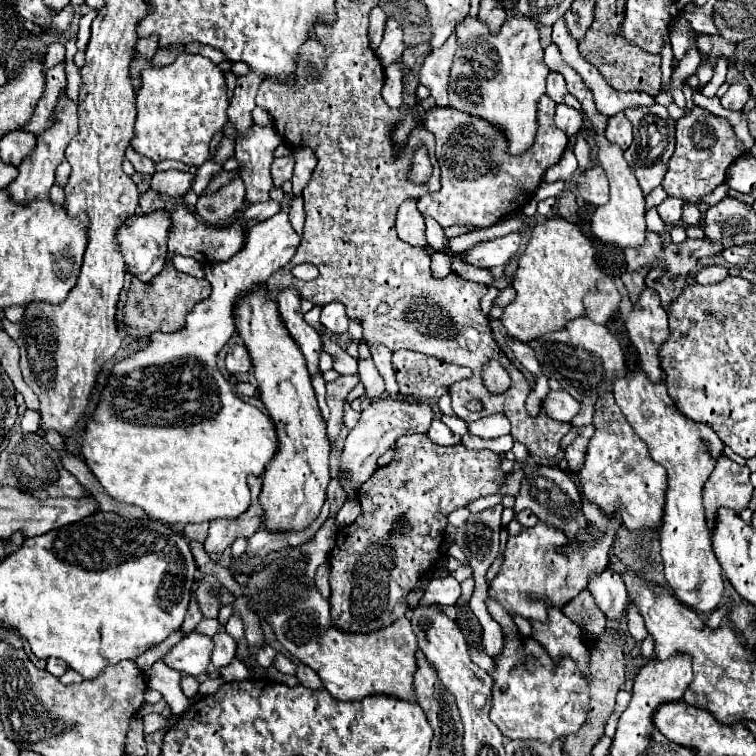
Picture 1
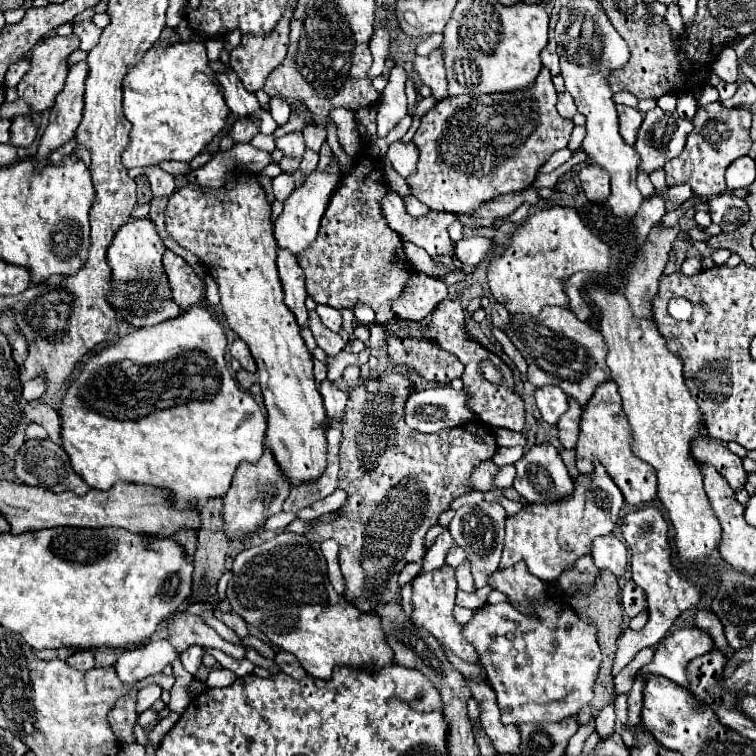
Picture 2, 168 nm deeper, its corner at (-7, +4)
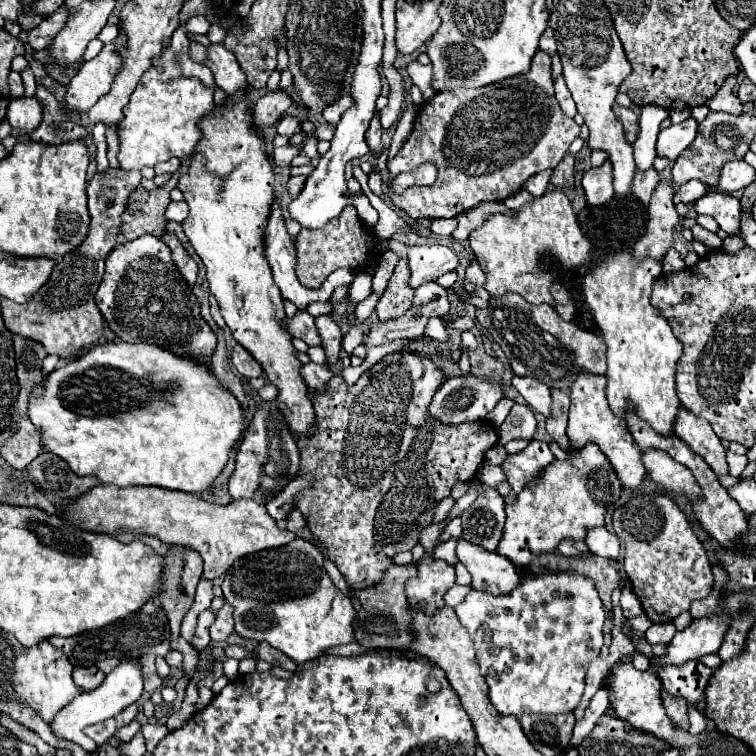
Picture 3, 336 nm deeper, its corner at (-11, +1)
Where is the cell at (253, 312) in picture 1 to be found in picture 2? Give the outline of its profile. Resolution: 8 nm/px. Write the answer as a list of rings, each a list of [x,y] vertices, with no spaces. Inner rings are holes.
[[[230,173],[224,187],[208,189],[196,183],[186,183],[168,201],[166,207],[166,229],[168,233],[188,251],[192,251],[208,269],[210,277],[218,285],[220,307],[230,329],[248,345],[256,365],[258,383],[264,395],[264,407],[268,413],[266,445],[272,449],[280,469],[286,473],[290,483],[310,481],[322,475],[326,469],[326,409],[318,393],[318,385],[312,375],[312,355],[300,337],[300,329],[290,309],[284,305],[284,293],[276,269],[278,245],[272,233],[270,203],[258,179],[254,175]]]

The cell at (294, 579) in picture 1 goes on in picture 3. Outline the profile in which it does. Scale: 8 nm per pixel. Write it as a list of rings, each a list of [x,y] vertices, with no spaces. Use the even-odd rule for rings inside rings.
[[[296,538],[290,544],[248,554],[240,558],[236,564],[232,564],[222,582],[222,592],[226,602],[230,602],[234,608],[234,620],[236,620],[234,630],[244,638],[272,644],[274,648],[290,656],[296,664],[304,664],[324,656],[330,650],[330,646],[354,644],[356,610],[352,606],[352,600],[332,584],[328,572],[324,570],[324,560],[326,558],[314,544]]]

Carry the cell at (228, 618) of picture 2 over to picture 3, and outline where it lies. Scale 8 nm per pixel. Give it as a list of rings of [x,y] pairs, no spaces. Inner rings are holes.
[[[224,604],[224,606],[218,610],[216,622],[210,626],[210,638],[212,638],[212,640],[222,642],[222,640],[226,640],[226,638],[234,632],[232,612],[234,612],[234,608],[232,608],[230,604]]]

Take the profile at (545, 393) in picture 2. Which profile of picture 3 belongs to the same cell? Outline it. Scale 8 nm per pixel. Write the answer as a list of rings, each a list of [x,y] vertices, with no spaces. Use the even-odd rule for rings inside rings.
[[[514,376],[512,384],[518,388],[518,392],[524,396],[526,404],[530,404],[532,410],[544,414],[546,418],[552,414],[552,394],[544,382],[530,378],[530,376],[526,376],[526,378]]]

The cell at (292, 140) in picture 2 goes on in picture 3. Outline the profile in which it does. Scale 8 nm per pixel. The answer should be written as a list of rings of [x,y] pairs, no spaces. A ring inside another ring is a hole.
[[[284,116],[280,122],[278,122],[278,134],[282,136],[296,136],[296,134],[302,134],[302,124],[298,118],[292,118],[292,116]]]

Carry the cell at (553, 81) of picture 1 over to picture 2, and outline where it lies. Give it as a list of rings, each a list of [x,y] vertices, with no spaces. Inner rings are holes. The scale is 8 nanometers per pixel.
[[[550,39],[550,41],[548,41],[548,45],[542,49],[540,59],[542,59],[542,63],[544,63],[544,65],[548,65],[548,67],[550,67],[552,75],[560,75],[560,63],[558,63],[558,55],[556,55],[556,41],[554,41],[554,39]]]

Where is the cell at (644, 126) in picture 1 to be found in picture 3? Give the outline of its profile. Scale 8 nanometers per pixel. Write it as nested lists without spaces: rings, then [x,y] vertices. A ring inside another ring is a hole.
[[[692,116],[680,124],[664,128],[658,136],[658,146],[656,146],[658,156],[674,162],[694,142],[696,132],[698,132],[698,122]]]

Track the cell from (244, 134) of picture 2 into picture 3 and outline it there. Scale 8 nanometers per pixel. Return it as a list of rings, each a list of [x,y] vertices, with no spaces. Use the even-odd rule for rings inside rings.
[[[276,90],[276,92],[270,92],[270,94],[262,96],[254,104],[254,110],[252,110],[254,128],[258,128],[262,132],[262,130],[274,126],[286,114],[286,110],[290,106],[292,106],[292,98],[282,90]]]

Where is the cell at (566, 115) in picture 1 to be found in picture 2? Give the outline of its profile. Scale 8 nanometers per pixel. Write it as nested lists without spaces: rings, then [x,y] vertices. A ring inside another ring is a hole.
[[[566,91],[558,93],[558,105],[556,107],[558,107],[558,113],[566,119],[572,119],[576,115],[576,105],[572,101],[572,95],[568,95]]]

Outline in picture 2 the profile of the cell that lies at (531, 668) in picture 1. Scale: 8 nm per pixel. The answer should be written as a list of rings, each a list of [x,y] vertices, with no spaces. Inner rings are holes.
[[[548,597],[548,605],[540,609],[540,617],[528,617],[514,609],[510,603],[482,605],[472,619],[462,625],[464,639],[476,649],[480,665],[486,669],[488,681],[496,693],[502,723],[550,723],[572,717],[580,707],[588,705],[594,697],[594,681],[602,663],[602,655],[596,641],[596,625],[584,621],[572,607],[556,603]]]

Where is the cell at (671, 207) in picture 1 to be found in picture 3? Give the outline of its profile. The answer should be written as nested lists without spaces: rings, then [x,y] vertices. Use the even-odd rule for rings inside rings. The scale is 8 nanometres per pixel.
[[[690,180],[686,184],[682,184],[676,194],[674,194],[674,204],[694,204],[700,196],[704,196],[708,192],[708,188],[704,184],[700,184],[698,180]]]

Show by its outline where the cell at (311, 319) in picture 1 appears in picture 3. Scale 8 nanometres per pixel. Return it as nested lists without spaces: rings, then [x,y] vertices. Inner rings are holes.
[[[306,310],[298,312],[294,318],[286,318],[284,326],[296,336],[302,338],[308,346],[322,346],[322,338],[316,332],[316,324],[314,324],[314,316],[310,316]]]

